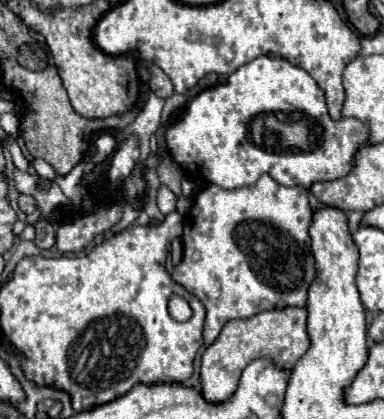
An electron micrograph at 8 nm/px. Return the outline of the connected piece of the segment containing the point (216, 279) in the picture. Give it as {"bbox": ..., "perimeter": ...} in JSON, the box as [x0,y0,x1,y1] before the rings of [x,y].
{"bbox":[172,175,314,345],"perimeter":[[[262,175],[252,187],[234,191],[210,185],[194,197],[190,211],[184,217],[184,255],[182,263],[172,271],[172,279],[186,291],[196,295],[206,309],[204,343],[210,345],[224,323],[230,319],[254,317],[260,311],[282,307],[304,307],[308,287],[314,281],[314,257],[310,253],[308,227],[312,223],[312,207],[308,203],[308,189],[284,187],[272,177]]]}

